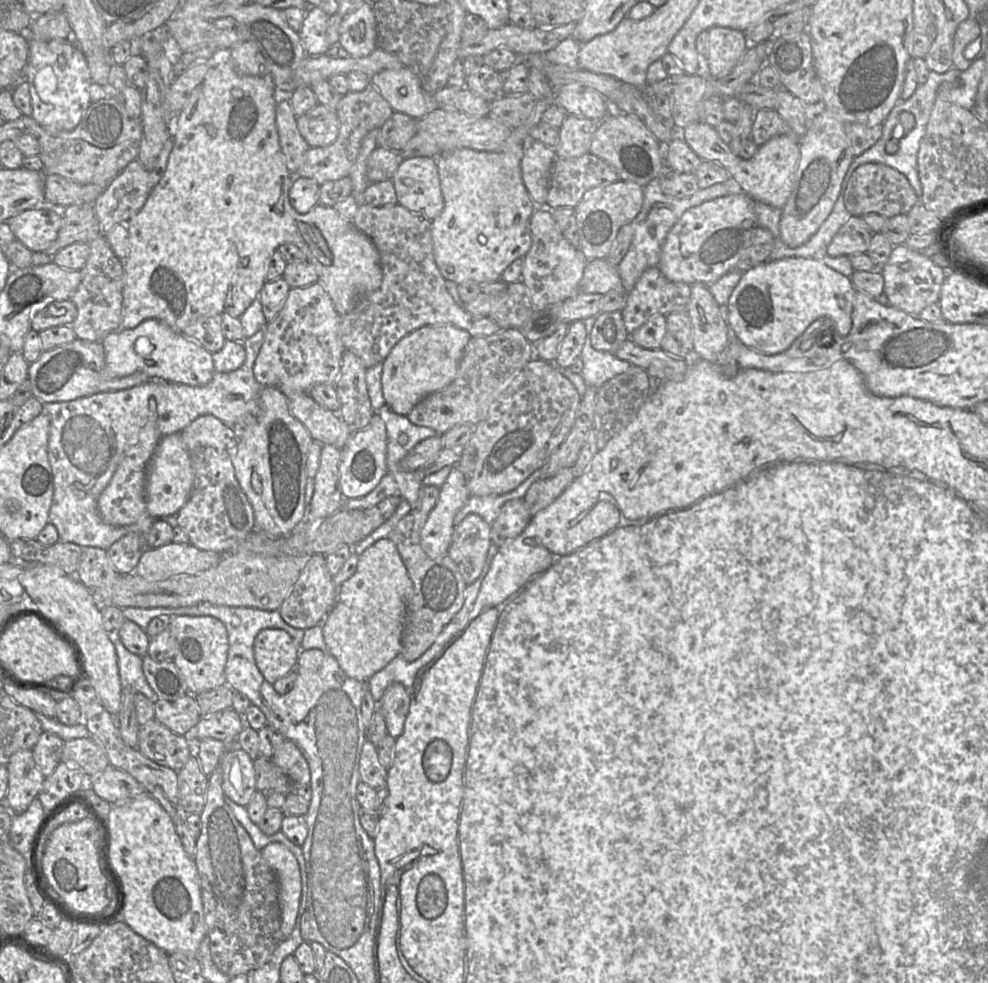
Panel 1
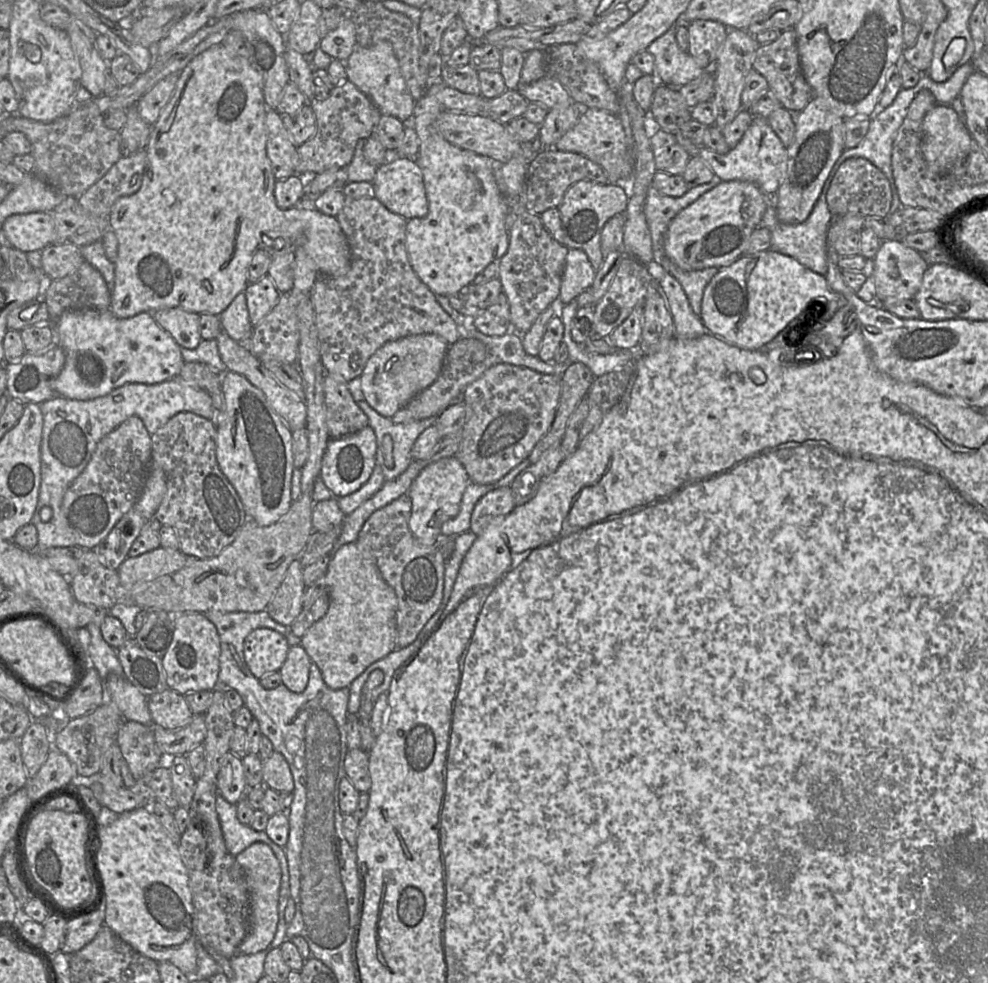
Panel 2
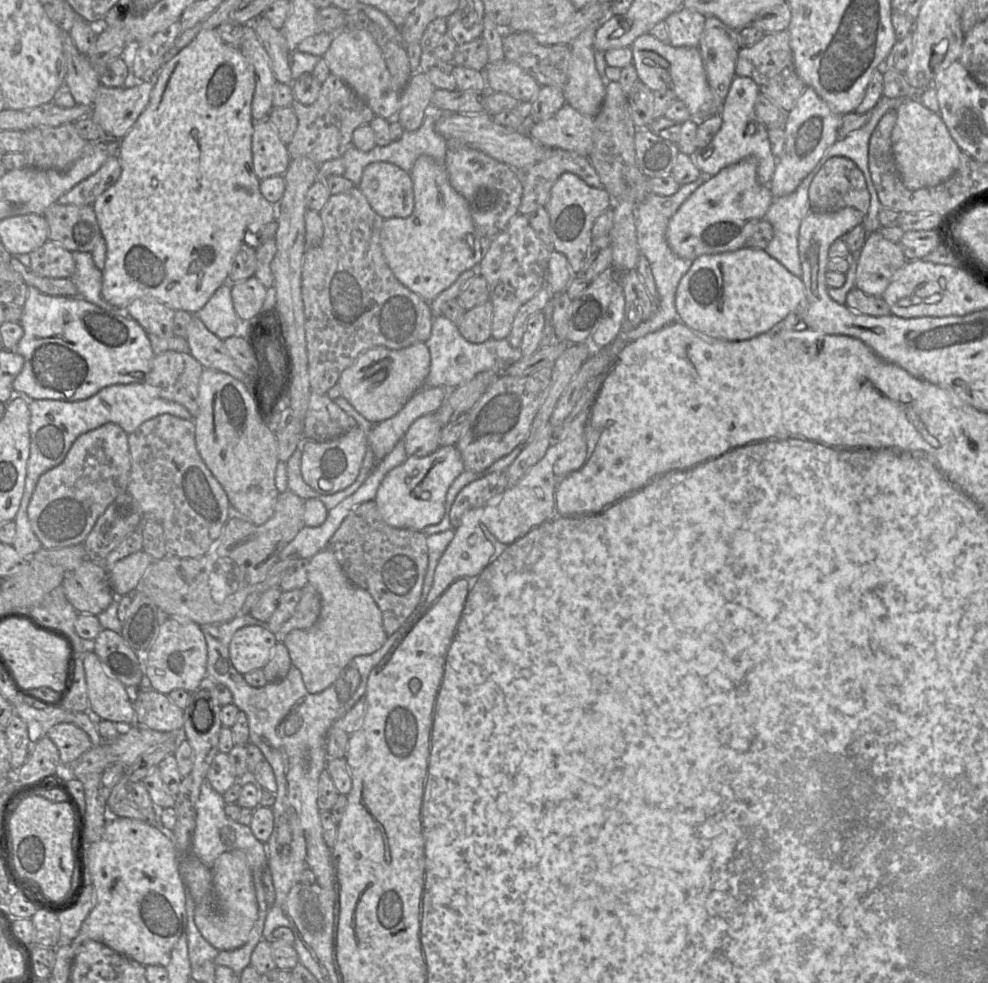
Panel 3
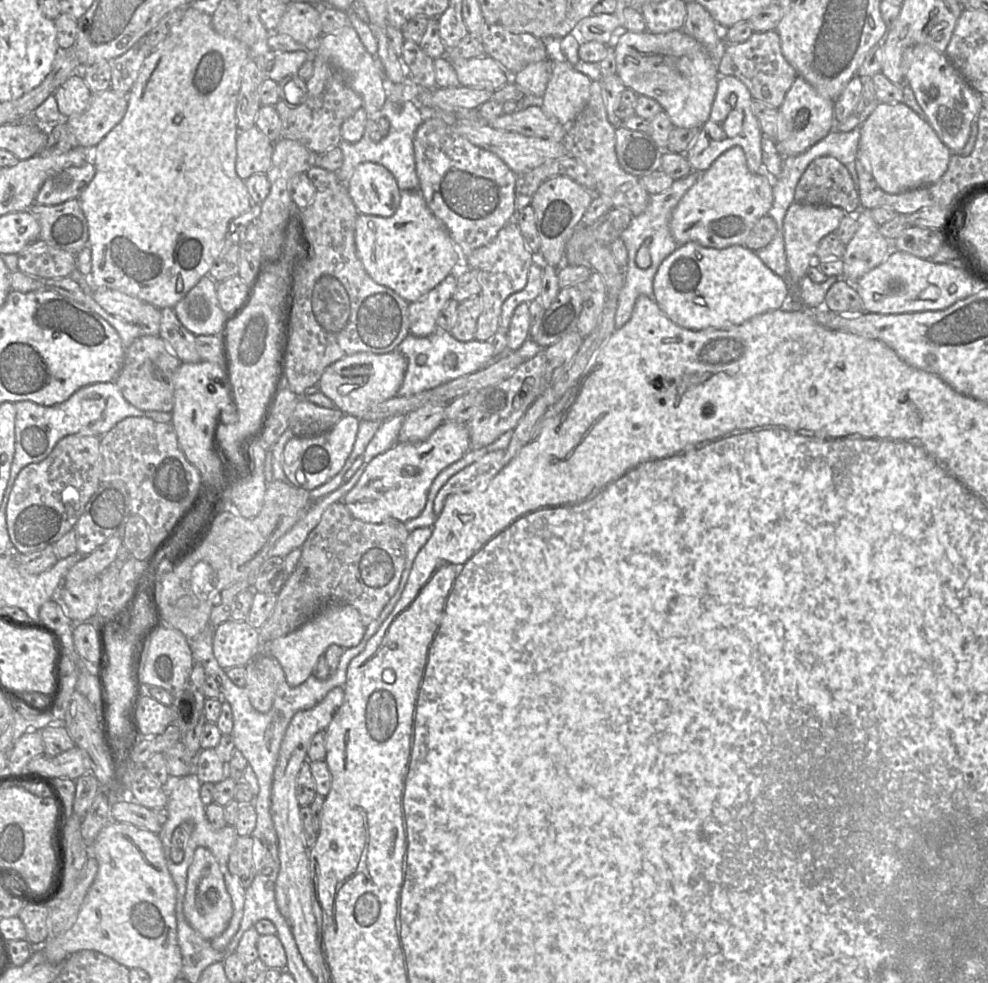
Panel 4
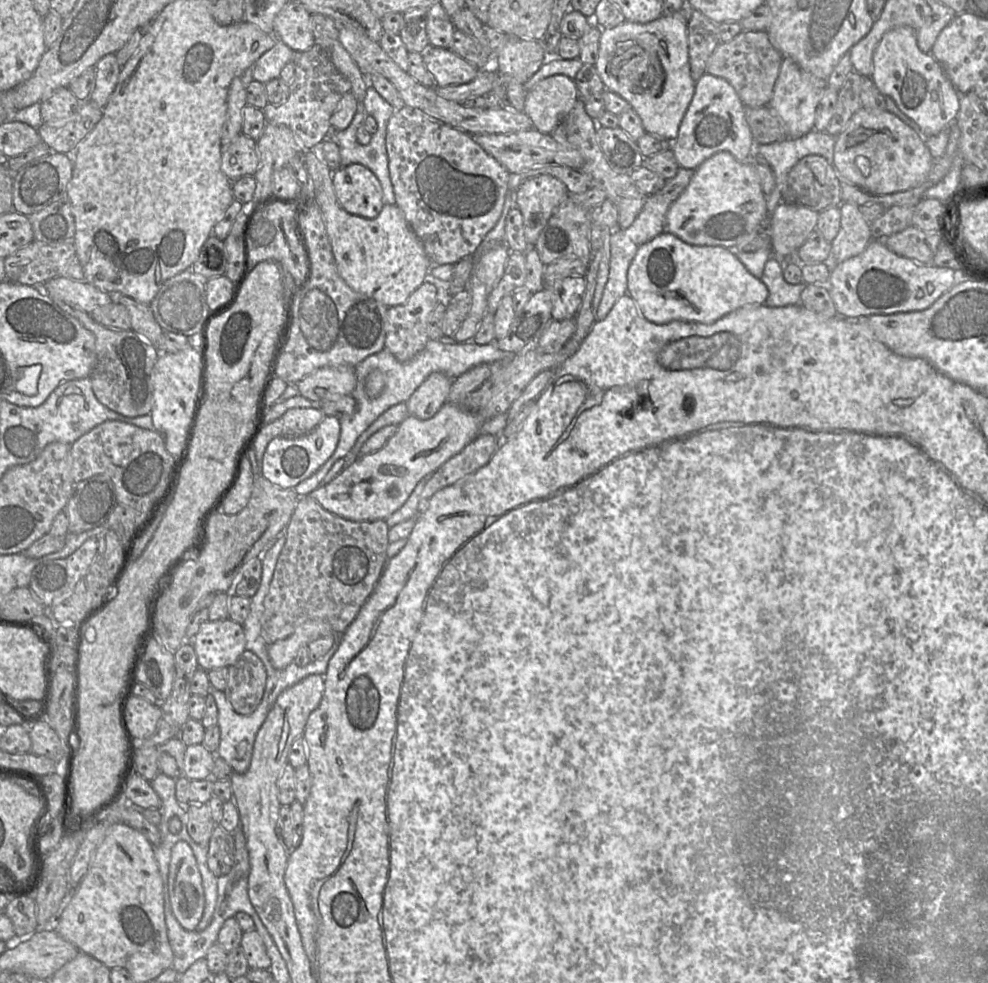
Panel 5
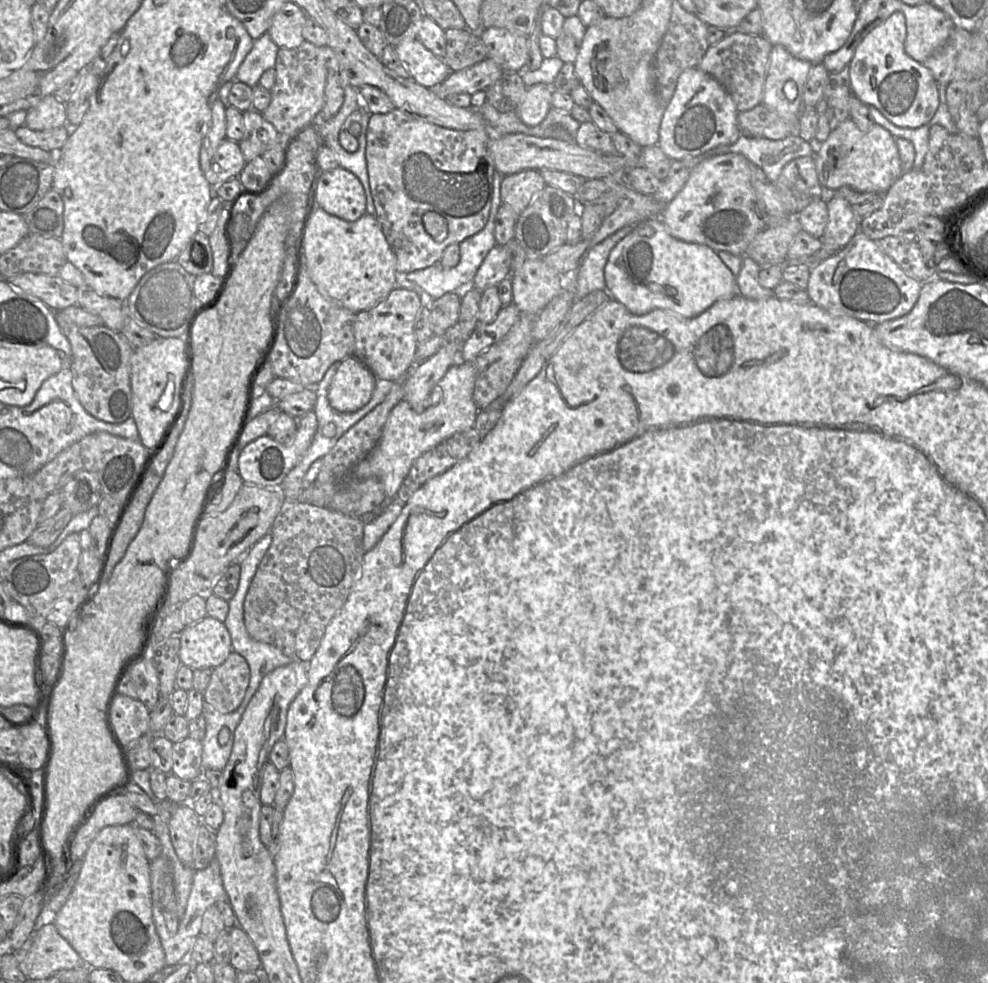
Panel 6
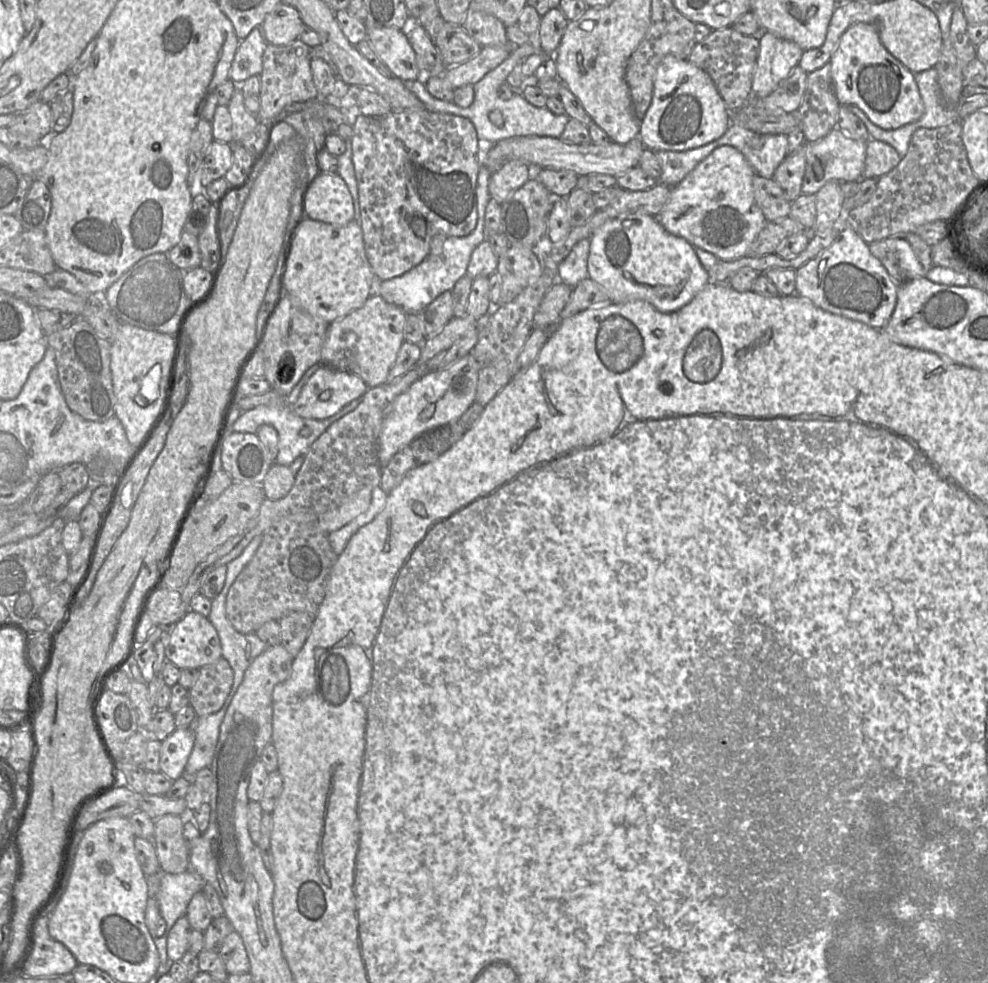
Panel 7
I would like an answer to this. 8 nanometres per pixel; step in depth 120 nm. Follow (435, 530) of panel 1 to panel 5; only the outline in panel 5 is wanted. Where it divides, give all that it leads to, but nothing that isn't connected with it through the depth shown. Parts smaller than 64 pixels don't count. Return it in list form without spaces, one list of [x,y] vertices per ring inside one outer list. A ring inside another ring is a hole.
[[[447,401],[430,419],[408,416],[379,450],[360,455],[330,482],[309,495],[323,508],[353,521],[385,520],[409,499],[417,484],[462,451],[483,426],[483,419]]]

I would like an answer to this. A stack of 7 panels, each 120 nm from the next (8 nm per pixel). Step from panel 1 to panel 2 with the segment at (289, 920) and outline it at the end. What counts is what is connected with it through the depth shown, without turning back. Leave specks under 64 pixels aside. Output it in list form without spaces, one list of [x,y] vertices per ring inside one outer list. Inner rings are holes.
[[[255,842],[235,856],[238,865],[249,880],[250,908],[248,932],[238,947],[238,954],[249,955],[268,948],[275,936],[278,924],[278,905],[281,886],[281,866],[272,849],[263,842]]]

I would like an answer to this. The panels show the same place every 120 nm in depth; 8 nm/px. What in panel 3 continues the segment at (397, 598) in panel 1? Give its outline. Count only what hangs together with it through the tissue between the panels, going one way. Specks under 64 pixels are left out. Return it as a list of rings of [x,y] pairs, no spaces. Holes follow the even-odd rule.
[[[324,549],[306,562],[308,585],[319,594],[321,611],[311,628],[291,631],[282,643],[288,650],[292,666],[301,672],[305,688],[315,694],[331,687],[353,658],[369,655],[381,649],[388,635],[383,628],[381,611],[372,596],[349,581],[331,550]]]

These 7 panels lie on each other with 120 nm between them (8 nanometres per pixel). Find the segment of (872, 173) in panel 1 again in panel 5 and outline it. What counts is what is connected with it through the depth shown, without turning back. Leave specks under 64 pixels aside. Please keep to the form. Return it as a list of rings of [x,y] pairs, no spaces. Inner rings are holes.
[[[808,155],[789,171],[782,190],[782,203],[821,212],[842,203],[841,181],[833,165],[819,155]]]

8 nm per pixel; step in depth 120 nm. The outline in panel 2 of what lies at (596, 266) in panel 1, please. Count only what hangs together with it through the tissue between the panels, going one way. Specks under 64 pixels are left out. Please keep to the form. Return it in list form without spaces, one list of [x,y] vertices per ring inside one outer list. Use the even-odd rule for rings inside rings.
[[[569,249],[562,274],[558,300],[563,304],[576,300],[579,294],[592,285],[596,271],[584,251]]]

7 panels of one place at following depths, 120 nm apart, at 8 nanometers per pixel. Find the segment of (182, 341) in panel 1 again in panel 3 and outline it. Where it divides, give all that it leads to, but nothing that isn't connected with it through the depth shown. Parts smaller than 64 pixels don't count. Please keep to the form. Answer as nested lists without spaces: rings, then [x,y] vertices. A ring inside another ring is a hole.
[[[29,288],[18,323],[24,334],[14,352],[22,357],[23,367],[13,380],[13,389],[16,395],[31,399],[79,401],[110,385],[143,383],[155,356],[148,333],[124,310],[105,310],[78,296],[51,296]]]

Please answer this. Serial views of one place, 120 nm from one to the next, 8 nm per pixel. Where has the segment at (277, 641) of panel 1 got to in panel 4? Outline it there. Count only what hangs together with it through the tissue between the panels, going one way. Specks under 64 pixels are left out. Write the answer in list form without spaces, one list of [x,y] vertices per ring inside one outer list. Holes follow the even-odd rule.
[[[227,620],[214,627],[213,653],[224,668],[245,667],[263,652],[259,630],[247,621]]]

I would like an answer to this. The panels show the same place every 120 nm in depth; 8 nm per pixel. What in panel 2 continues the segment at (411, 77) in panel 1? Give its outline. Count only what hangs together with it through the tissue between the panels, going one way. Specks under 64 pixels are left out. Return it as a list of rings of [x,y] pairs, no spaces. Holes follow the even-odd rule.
[[[380,41],[369,47],[357,46],[344,61],[347,80],[367,95],[382,115],[393,116],[409,123],[416,100],[410,94],[394,55],[391,43]]]

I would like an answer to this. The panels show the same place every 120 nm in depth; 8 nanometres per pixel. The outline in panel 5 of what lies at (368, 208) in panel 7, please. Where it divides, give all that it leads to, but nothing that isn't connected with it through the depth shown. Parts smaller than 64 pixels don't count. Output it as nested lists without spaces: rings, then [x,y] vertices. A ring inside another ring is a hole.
[[[396,109],[387,122],[386,150],[395,203],[404,214],[433,266],[455,264],[472,257],[500,219],[509,191],[510,172],[472,138],[419,109]]]

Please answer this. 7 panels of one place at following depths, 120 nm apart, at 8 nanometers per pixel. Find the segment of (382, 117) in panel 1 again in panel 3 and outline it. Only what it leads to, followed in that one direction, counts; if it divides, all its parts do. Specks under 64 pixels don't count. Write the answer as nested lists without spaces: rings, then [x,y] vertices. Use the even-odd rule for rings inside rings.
[[[333,74],[322,82],[318,98],[313,104],[304,105],[294,100],[290,106],[298,118],[297,129],[287,144],[291,159],[307,157],[319,166],[326,161],[343,157],[353,145],[354,130],[361,125],[370,124],[376,116],[350,86]]]

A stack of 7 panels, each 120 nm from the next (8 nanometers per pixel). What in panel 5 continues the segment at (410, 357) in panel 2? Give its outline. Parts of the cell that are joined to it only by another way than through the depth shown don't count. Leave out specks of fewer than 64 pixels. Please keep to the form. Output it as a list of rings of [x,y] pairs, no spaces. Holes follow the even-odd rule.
[[[324,367],[295,384],[298,394],[315,402],[352,396],[357,386],[354,367]]]

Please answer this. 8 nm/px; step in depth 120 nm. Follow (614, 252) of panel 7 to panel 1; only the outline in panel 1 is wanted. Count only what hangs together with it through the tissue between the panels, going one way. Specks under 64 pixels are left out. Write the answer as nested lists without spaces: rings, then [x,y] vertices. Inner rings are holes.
[[[789,257],[766,261],[742,273],[726,304],[727,321],[732,332],[744,345],[762,353],[779,354],[788,350],[806,329],[817,320],[820,326],[814,333],[820,333],[822,340],[833,338],[837,331],[846,336],[852,327],[852,311],[855,301],[855,287],[847,277],[824,263],[807,258]]]

